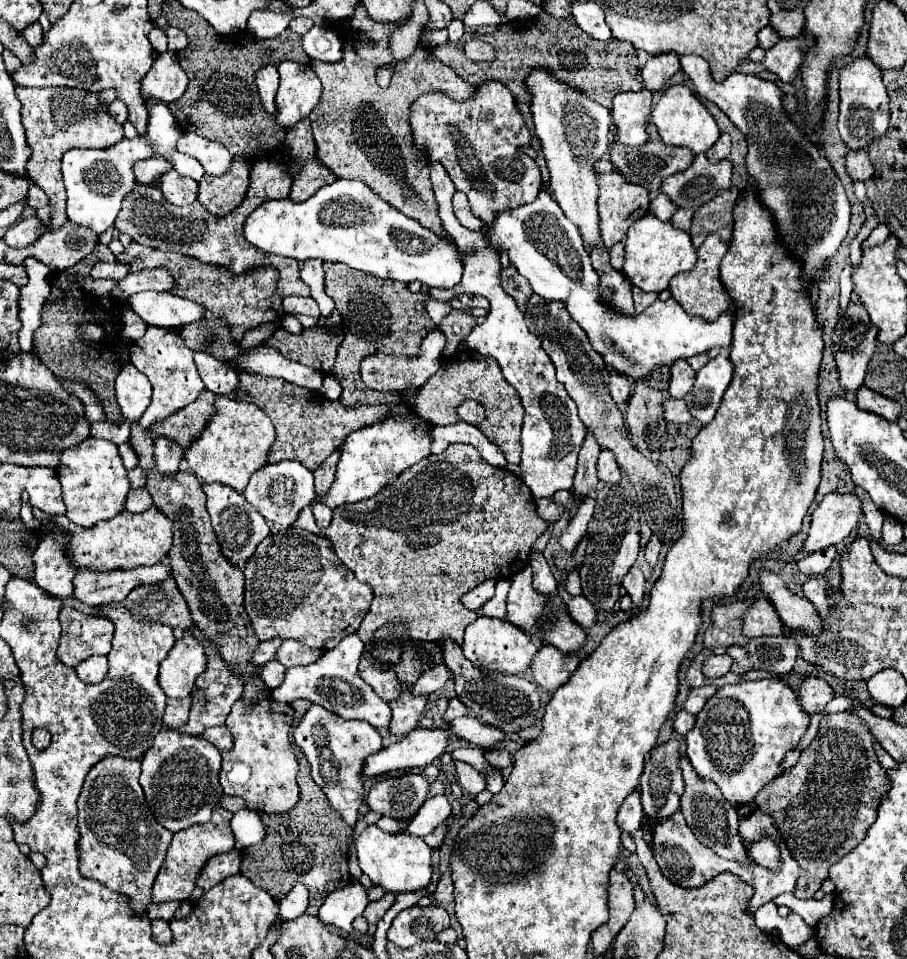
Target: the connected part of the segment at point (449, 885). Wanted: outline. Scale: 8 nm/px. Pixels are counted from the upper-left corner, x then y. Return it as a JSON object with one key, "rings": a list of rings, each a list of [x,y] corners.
{"rings":[[[444,873],[440,877],[438,889],[432,895],[432,905],[444,905],[444,903],[452,903],[454,901],[454,883],[450,879],[448,873]]]}

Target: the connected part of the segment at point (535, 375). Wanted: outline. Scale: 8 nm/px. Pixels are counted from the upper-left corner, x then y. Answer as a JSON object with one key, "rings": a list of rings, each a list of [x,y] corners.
{"rings":[[[430,163],[430,179],[434,185],[434,197],[438,203],[438,215],[444,229],[460,247],[468,249],[468,259],[464,265],[462,283],[453,289],[443,290],[430,288],[428,293],[435,299],[450,302],[459,294],[482,295],[490,301],[488,323],[482,323],[472,329],[466,337],[466,349],[478,351],[480,355],[494,357],[500,363],[504,379],[518,391],[524,407],[524,425],[522,425],[522,461],[524,471],[522,481],[530,487],[536,499],[550,497],[558,489],[570,489],[576,475],[576,461],[580,447],[586,437],[586,427],[578,417],[578,407],[574,399],[566,393],[566,387],[554,377],[554,365],[548,355],[542,351],[540,339],[532,335],[524,323],[524,313],[518,309],[516,301],[502,289],[500,271],[502,271],[500,250],[495,247],[484,247],[484,235],[462,227],[452,213],[452,195],[456,185],[446,175],[440,163]]]}

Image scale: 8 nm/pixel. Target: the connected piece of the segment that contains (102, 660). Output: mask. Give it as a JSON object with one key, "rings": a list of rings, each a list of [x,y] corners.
{"rings":[[[90,657],[82,665],[76,665],[74,669],[84,683],[100,683],[108,673],[106,665],[108,665],[106,657]]]}

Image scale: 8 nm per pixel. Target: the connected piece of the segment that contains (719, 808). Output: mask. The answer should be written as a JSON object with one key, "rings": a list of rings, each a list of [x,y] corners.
{"rings":[[[686,755],[680,759],[680,767],[682,767],[684,783],[686,783],[686,789],[680,797],[680,801],[682,801],[680,811],[682,811],[688,827],[696,835],[696,839],[724,859],[742,859],[744,857],[744,847],[742,847],[742,837],[738,833],[740,819],[738,819],[736,809],[720,795],[720,789],[714,783],[708,783],[708,781],[700,779],[696,775],[696,771],[692,771],[692,765],[686,759]]]}

